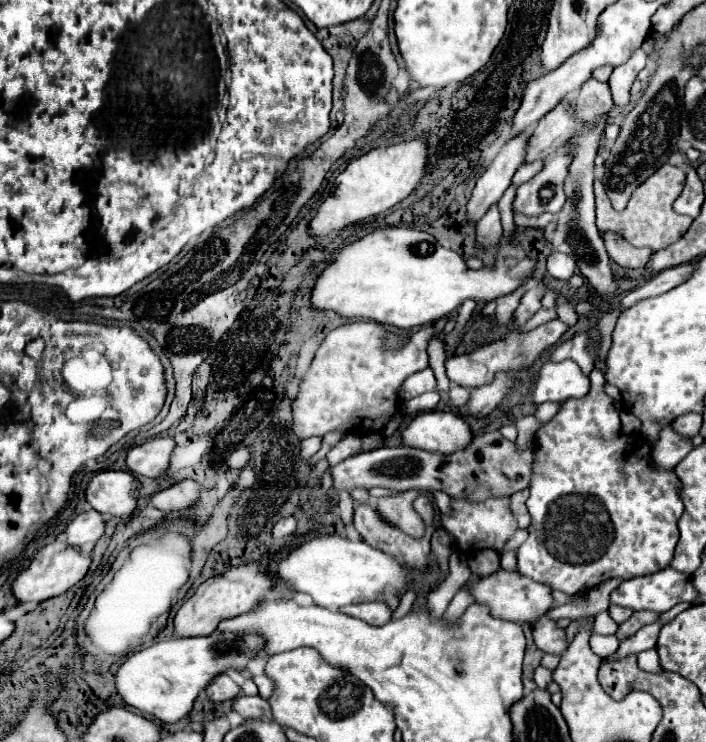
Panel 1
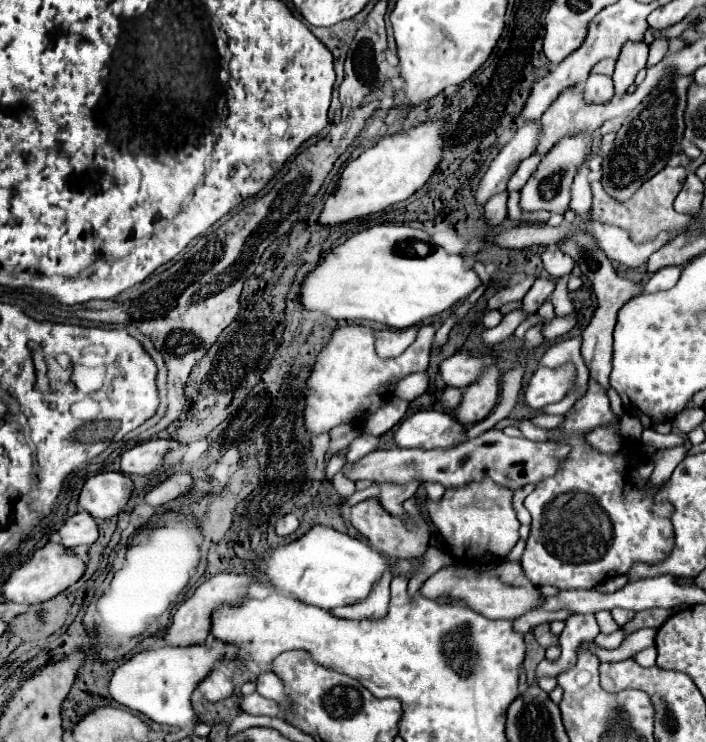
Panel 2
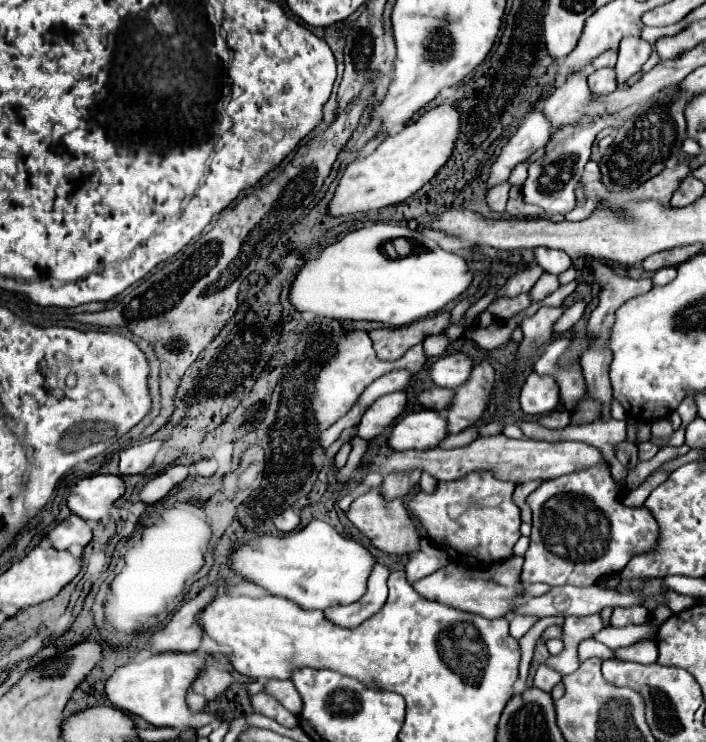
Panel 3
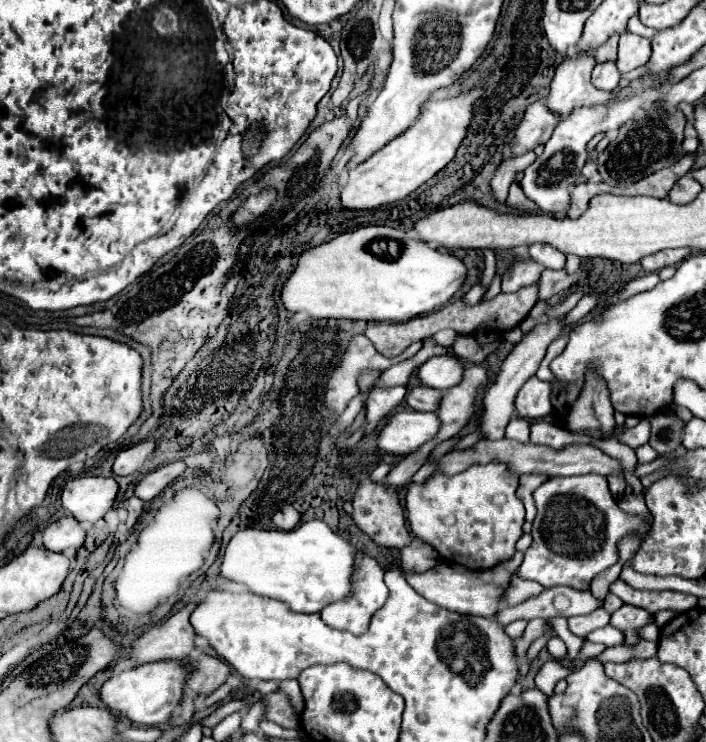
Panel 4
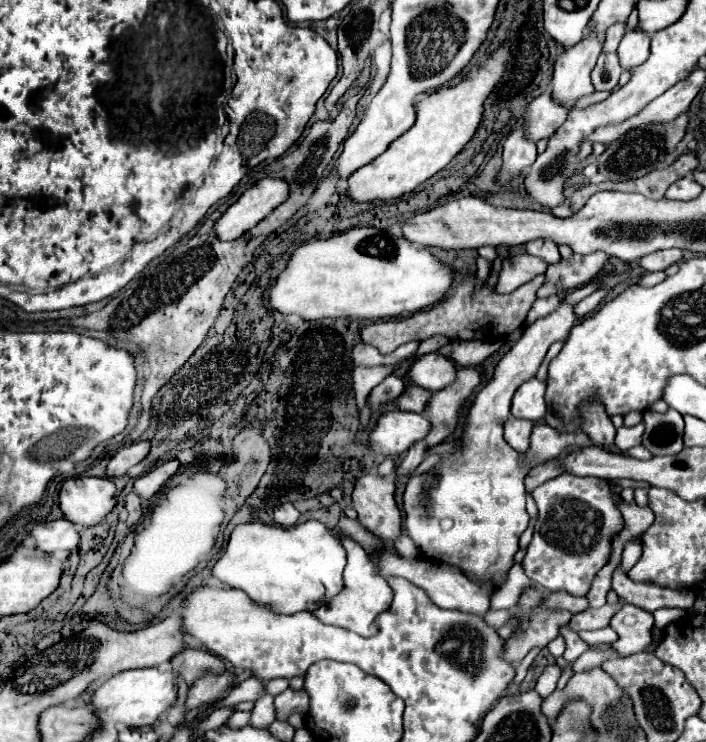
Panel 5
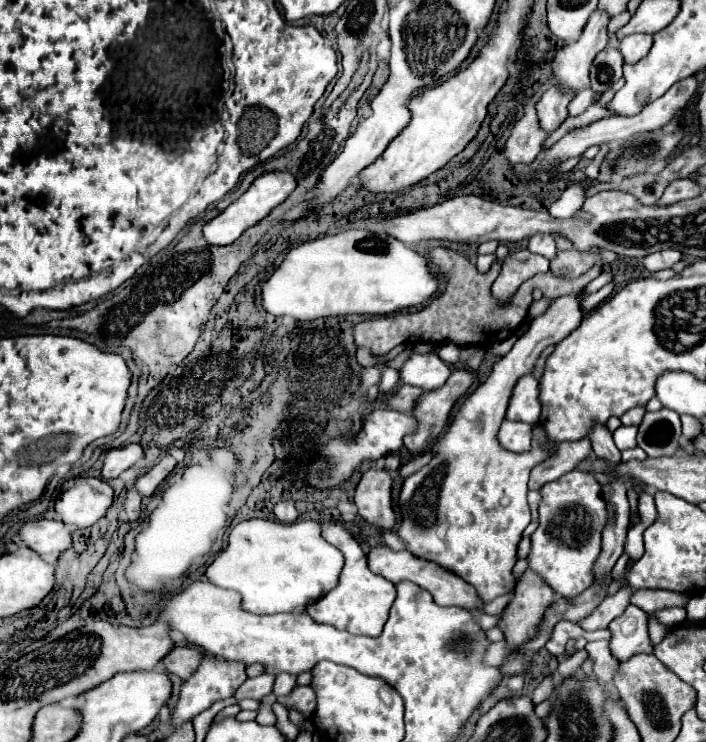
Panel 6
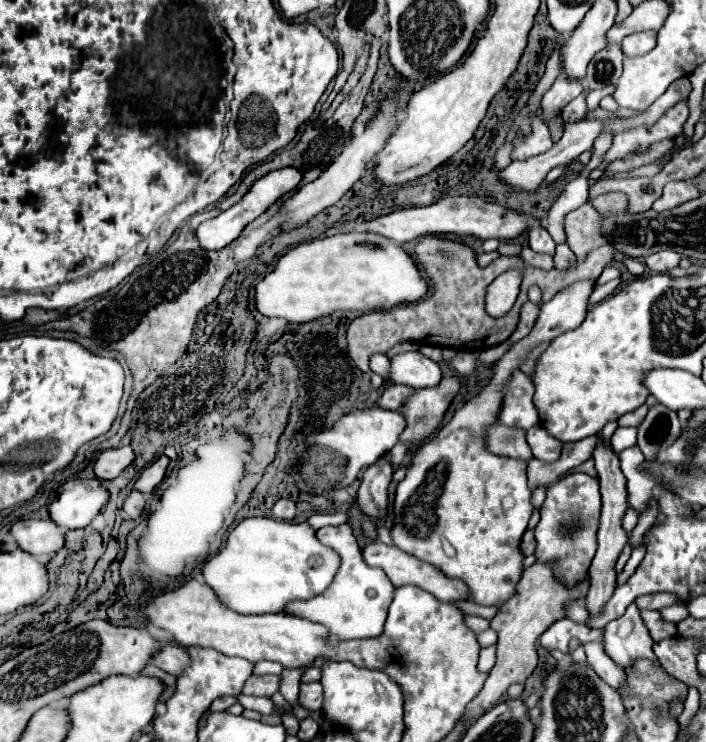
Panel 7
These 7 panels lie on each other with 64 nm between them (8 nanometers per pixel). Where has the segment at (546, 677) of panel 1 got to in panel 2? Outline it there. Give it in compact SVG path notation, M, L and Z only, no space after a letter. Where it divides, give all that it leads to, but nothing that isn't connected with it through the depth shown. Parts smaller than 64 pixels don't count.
M574 614L566 620L566 628L560 634L560 648L562 656L558 662L542 660L536 668L536 680L544 676L556 676L568 670L576 662L576 648L582 640L594 640L600 634L594 614Z

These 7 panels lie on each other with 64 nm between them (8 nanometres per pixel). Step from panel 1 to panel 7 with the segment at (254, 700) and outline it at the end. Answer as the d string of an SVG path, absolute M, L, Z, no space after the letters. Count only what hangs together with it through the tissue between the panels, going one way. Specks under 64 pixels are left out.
M310 682L310 684L300 684L300 696L298 704L304 706L310 712L316 712L322 708L322 688L320 682Z

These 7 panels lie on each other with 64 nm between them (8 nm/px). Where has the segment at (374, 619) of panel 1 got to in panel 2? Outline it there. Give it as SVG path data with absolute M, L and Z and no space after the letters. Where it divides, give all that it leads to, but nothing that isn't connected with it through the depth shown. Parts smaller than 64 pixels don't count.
M384 574L380 582L376 582L372 594L368 600L344 606L344 608L334 608L332 614L348 620L380 620L388 614L388 604L390 604L390 580L392 574Z

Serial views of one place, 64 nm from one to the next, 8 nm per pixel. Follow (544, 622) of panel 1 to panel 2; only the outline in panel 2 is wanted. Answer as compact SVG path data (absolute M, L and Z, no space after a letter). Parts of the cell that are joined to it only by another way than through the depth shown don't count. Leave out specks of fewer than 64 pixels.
M538 624L534 628L533 632L536 642L542 646L542 648L548 648L548 646L558 646L558 636L550 632L550 624Z

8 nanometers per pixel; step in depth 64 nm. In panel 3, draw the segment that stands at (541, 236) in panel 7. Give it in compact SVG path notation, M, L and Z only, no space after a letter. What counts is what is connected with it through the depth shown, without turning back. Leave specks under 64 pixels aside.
M536 248L536 262L548 274L562 274L572 266L572 258L566 252L552 250L552 248Z

